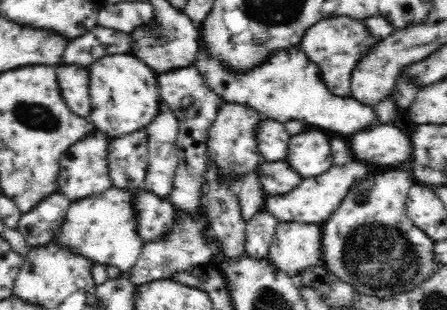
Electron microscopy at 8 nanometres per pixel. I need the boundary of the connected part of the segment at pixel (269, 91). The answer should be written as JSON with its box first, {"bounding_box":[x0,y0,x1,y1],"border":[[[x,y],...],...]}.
{"bounding_box":[193,23,378,137],"border":[[[203,23],[197,24],[196,29],[200,46],[193,65],[208,88],[224,102],[246,106],[265,118],[281,123],[301,120],[313,128],[339,132],[343,137],[368,130],[369,126],[378,123],[373,106],[366,106],[351,96],[339,97],[332,93],[322,81],[318,66],[298,46],[276,50],[265,62],[252,69],[232,71],[230,67],[222,65],[219,58],[207,52],[202,34]]]}

